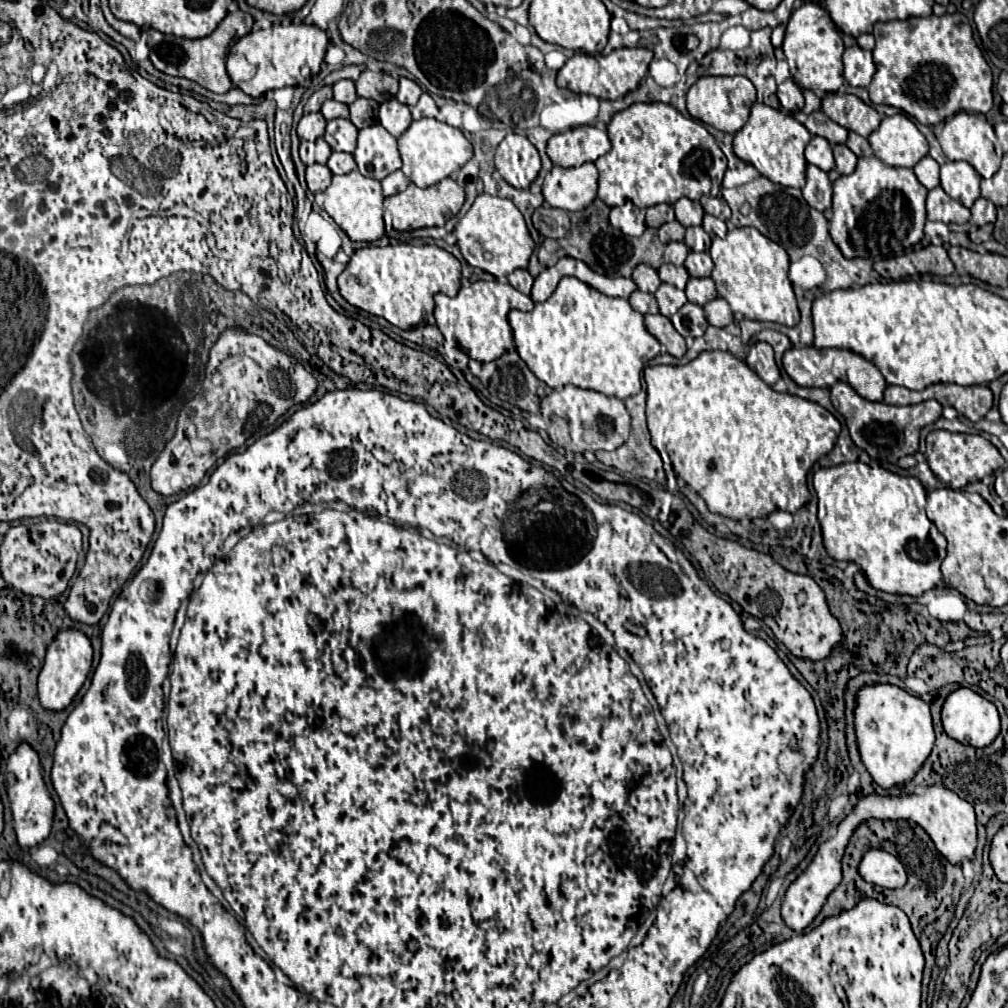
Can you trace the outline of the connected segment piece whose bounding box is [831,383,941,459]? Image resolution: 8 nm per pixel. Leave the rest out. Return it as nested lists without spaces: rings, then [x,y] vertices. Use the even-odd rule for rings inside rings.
[[[835,383],[831,387],[831,403],[845,417],[853,443],[867,451],[871,459],[899,459],[905,455],[913,455],[919,447],[921,429],[929,423],[935,423],[941,417],[941,403],[937,403],[935,399],[917,405],[895,407],[887,403],[867,401],[861,395],[857,395],[853,387],[847,383]]]

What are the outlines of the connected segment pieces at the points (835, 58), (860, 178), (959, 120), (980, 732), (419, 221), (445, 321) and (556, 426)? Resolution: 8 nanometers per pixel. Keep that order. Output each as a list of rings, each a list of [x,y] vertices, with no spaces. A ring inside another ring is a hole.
[[[807,1],[791,13],[785,29],[783,51],[791,69],[791,77],[803,89],[823,95],[823,93],[835,93],[843,85],[843,63],[841,63],[843,41],[835,29],[835,23],[821,5]]]
[[[861,157],[851,175],[841,175],[833,183],[833,217],[829,221],[829,235],[847,259],[869,257],[885,259],[903,255],[903,251],[923,239],[925,225],[925,197],[927,189],[917,181],[915,173],[905,167],[891,167],[877,157]]]
[[[964,111],[957,113],[953,119],[949,119],[943,125],[943,131],[939,135],[939,143],[941,143],[945,157],[951,161],[961,159],[961,161],[971,163],[983,179],[989,179],[999,169],[999,163],[1001,163],[1001,157],[995,152],[995,141],[996,135],[993,133],[993,127],[989,125],[984,115]]]
[[[957,689],[947,697],[941,721],[951,739],[979,749],[991,745],[1001,727],[997,707],[971,689]]]
[[[449,177],[427,189],[419,189],[415,183],[409,183],[409,187],[403,193],[385,197],[385,209],[387,209],[383,211],[385,233],[388,234],[392,230],[411,231],[421,227],[443,227],[451,217],[459,213],[463,201],[465,201],[463,187],[459,187]]]
[[[475,281],[461,287],[455,297],[443,293],[435,295],[435,319],[446,343],[457,344],[471,359],[487,363],[499,359],[513,343],[513,331],[507,323],[507,313],[511,309],[533,309],[529,295],[523,295],[515,287],[493,281]]]
[[[565,385],[561,391],[551,391],[541,401],[541,415],[547,425],[547,435],[555,449],[605,449],[613,451],[629,437],[631,419],[621,399],[607,397],[597,391]]]

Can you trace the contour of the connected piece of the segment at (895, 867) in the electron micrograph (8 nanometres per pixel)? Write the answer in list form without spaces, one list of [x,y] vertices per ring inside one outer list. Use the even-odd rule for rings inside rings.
[[[871,849],[863,857],[859,865],[859,873],[863,875],[865,881],[881,887],[889,887],[889,889],[899,889],[907,881],[907,873],[901,861],[881,849]]]

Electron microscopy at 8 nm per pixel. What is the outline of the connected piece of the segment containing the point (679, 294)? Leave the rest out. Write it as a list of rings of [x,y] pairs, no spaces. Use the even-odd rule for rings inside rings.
[[[669,283],[659,285],[659,289],[655,291],[655,299],[657,299],[659,309],[665,317],[671,317],[687,303],[685,291],[679,291],[677,287],[671,287]]]

